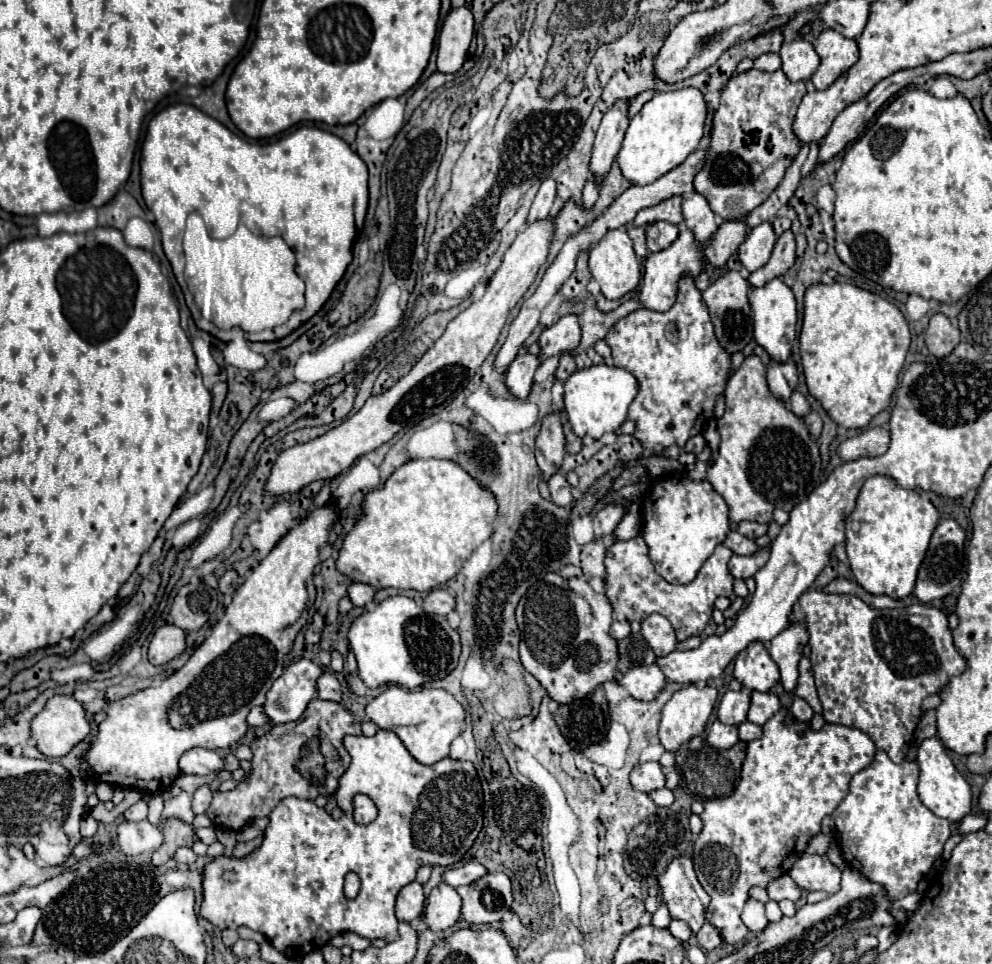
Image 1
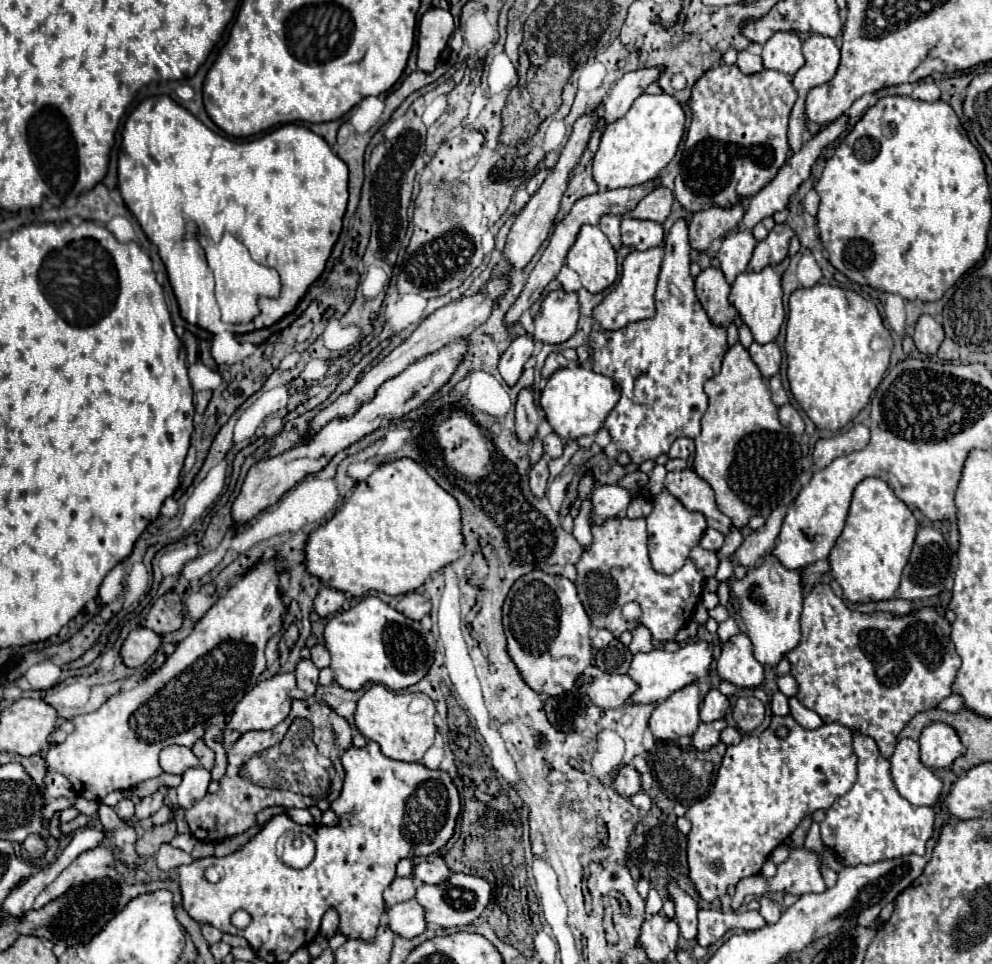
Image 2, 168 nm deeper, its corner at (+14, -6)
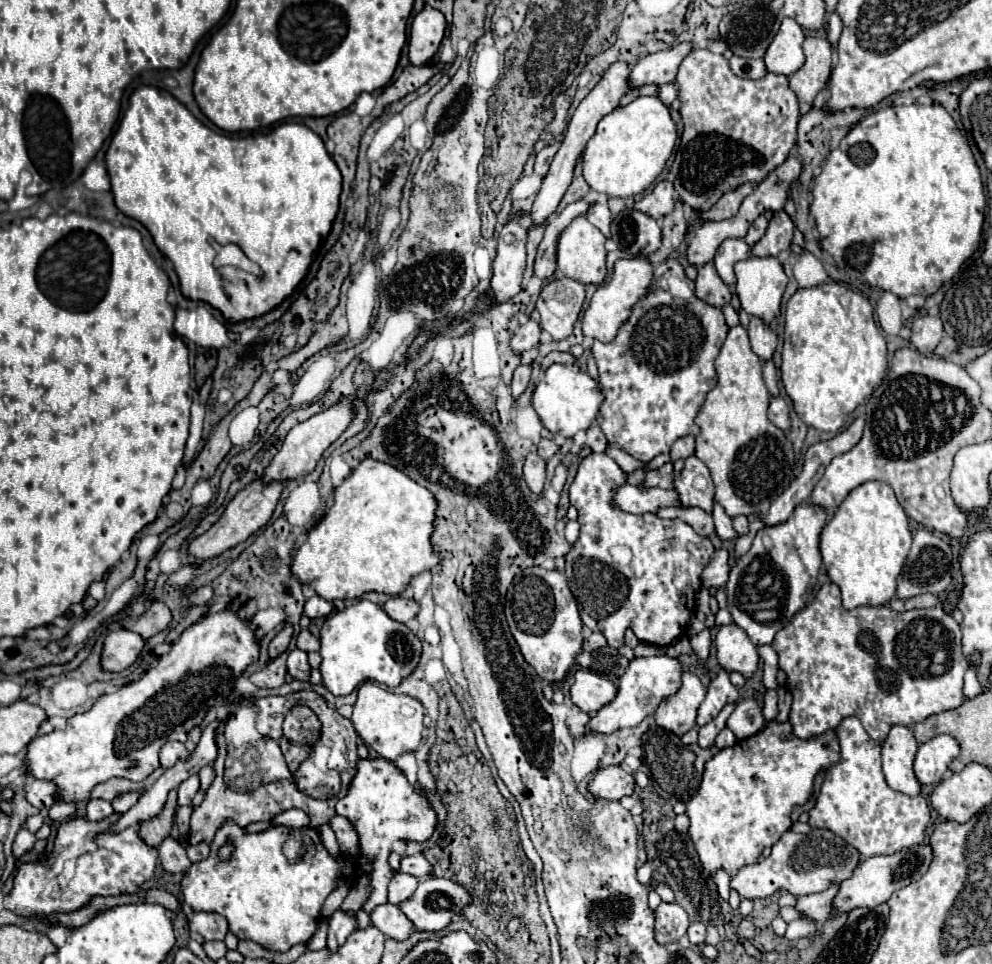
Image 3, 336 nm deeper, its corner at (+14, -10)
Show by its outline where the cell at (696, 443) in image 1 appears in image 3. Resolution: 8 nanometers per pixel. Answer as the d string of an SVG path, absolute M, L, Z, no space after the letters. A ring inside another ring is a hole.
M682 436L674 442L670 458L672 462L676 462L676 460L686 460L690 454L694 454L694 436Z

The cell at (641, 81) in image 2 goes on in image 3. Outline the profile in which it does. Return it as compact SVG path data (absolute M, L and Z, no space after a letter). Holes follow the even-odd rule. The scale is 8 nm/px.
M682 42L668 50L660 50L644 56L642 60L636 62L636 66L632 66L630 86L640 88L644 84L662 86L662 84L674 82L678 66L690 50L692 50L692 42Z

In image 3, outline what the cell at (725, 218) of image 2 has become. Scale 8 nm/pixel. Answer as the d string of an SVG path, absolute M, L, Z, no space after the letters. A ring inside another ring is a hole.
M742 184L742 186L734 188L732 192L726 192L726 194L724 194L708 212L704 212L702 216L704 216L704 218L710 218L710 220L732 218L732 216L738 212L742 200L744 200L752 190L754 190L754 184Z

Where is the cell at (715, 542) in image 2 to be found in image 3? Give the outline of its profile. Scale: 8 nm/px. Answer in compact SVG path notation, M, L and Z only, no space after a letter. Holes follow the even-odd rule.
M682 508L682 510L660 510L658 512L660 518L682 518L686 524L690 524L694 530L698 530L698 534L706 534L710 536L714 532L714 522L712 516L708 512L704 512L702 508Z

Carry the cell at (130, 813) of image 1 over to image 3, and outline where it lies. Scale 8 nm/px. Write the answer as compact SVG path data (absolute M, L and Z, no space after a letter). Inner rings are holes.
M130 790L130 792L124 792L124 794L120 794L120 796L116 796L116 798L112 800L112 806L114 806L116 812L124 814L124 812L128 812L128 810L140 800L142 794L144 794L144 790Z

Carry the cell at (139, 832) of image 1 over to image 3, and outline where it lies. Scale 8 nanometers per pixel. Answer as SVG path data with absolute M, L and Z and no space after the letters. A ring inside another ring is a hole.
M94 798L88 800L88 806L86 806L88 820L102 820L102 818L110 816L112 812L114 812L114 808L108 800L100 800L100 798L98 800L94 800Z

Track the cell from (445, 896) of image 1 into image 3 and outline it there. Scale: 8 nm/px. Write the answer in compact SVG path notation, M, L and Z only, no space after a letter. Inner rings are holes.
M382 904L376 906L370 912L370 922L376 926L384 936L394 940L406 940L414 926L410 926L410 920L398 910L394 904Z

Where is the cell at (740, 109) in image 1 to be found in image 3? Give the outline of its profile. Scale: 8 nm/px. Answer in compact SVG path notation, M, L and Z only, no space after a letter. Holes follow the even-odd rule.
M698 48L682 60L676 74L676 86L682 102L680 116L684 130L670 172L674 174L674 190L682 202L690 204L694 210L710 210L722 194L746 182L758 184L770 170L786 162L788 152L796 142L796 126L800 118L798 98L790 90L786 76L768 72L758 80L738 78L722 54Z

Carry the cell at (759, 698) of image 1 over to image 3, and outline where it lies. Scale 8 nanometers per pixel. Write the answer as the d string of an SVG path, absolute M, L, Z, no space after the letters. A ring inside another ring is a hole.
M740 700L730 714L726 726L736 734L738 741L750 738L760 732L760 728L765 725L762 707L756 704L756 700Z

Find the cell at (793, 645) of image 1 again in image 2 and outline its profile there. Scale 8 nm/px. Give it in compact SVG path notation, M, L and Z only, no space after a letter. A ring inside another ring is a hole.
M766 556L762 564L748 570L746 578L734 580L732 592L740 602L740 618L744 630L754 646L754 658L760 664L776 666L786 652L794 650L800 642L800 614L802 614L802 572L786 570L774 556Z

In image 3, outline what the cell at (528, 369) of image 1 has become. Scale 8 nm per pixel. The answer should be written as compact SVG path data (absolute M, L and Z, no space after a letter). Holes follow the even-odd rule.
M530 318L530 320L528 320L526 324L522 324L522 326L518 328L518 332L514 334L514 338L512 338L512 342L510 342L512 350L516 350L516 352L522 354L524 350L534 348L534 346L538 344L538 340L540 340L540 332L542 332L540 324Z

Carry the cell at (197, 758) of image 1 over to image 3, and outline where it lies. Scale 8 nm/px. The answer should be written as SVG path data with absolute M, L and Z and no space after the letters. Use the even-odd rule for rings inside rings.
M166 742L160 750L160 766L162 768L170 768L174 766L174 762L188 758L188 750L182 742Z

